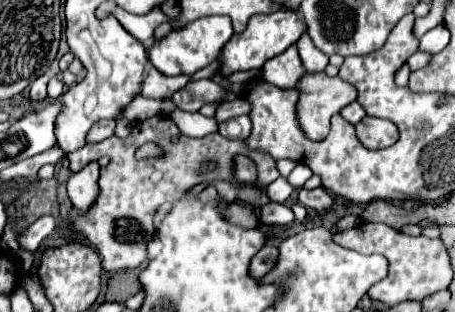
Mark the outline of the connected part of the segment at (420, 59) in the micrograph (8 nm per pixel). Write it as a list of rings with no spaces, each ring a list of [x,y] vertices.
[[[415,52],[415,54],[407,60],[407,64],[409,64],[409,66],[411,66],[411,70],[415,72],[415,70],[419,70],[419,68],[427,66],[427,64],[429,64],[429,60],[431,60],[431,56],[429,56],[429,54],[425,54],[425,52]]]

